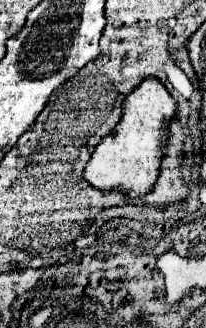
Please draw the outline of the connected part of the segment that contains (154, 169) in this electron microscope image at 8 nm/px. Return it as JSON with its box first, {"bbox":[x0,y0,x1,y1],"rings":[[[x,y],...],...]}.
{"bbox":[84,77,176,197],"rings":[[[156,77],[142,79],[134,93],[122,101],[122,117],[114,131],[106,135],[90,157],[84,179],[102,191],[122,189],[128,197],[140,197],[150,191],[158,177],[160,159],[168,139],[168,121],[176,115],[176,101],[170,97],[166,87]]]}

